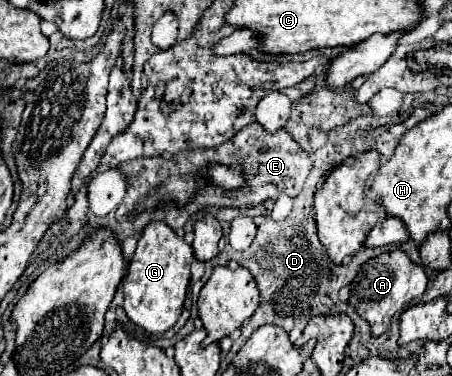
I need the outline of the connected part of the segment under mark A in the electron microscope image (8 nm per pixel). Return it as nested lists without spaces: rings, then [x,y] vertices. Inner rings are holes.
[[[402,249],[386,251],[378,257],[368,259],[360,267],[358,275],[352,281],[348,303],[356,309],[356,313],[362,319],[366,319],[372,325],[374,337],[378,337],[390,329],[394,313],[402,311],[412,299],[420,297],[426,291],[426,283],[428,283],[428,277],[426,277],[424,269],[420,265],[416,265]]]

